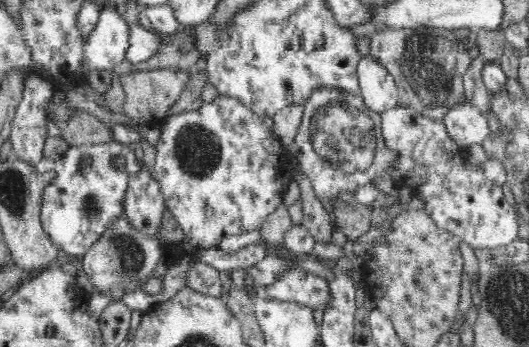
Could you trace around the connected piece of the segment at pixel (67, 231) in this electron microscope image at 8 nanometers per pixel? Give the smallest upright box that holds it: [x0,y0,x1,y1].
[37,140,144,258]

